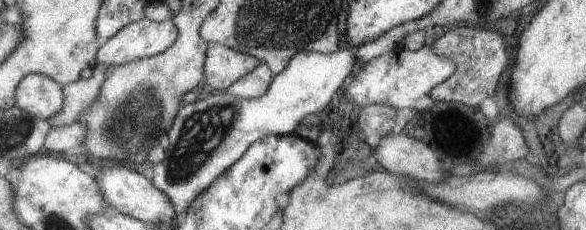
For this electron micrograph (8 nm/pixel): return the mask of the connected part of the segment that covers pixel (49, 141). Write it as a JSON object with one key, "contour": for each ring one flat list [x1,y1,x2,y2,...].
{"contour":[[77,121,66,126,51,126,45,134,43,149,47,155,71,156,78,150,85,132,84,126]]}

